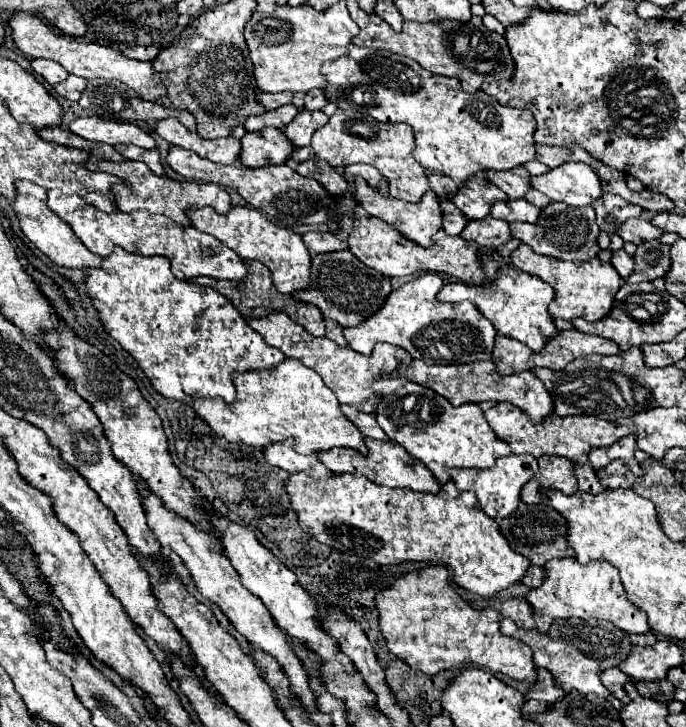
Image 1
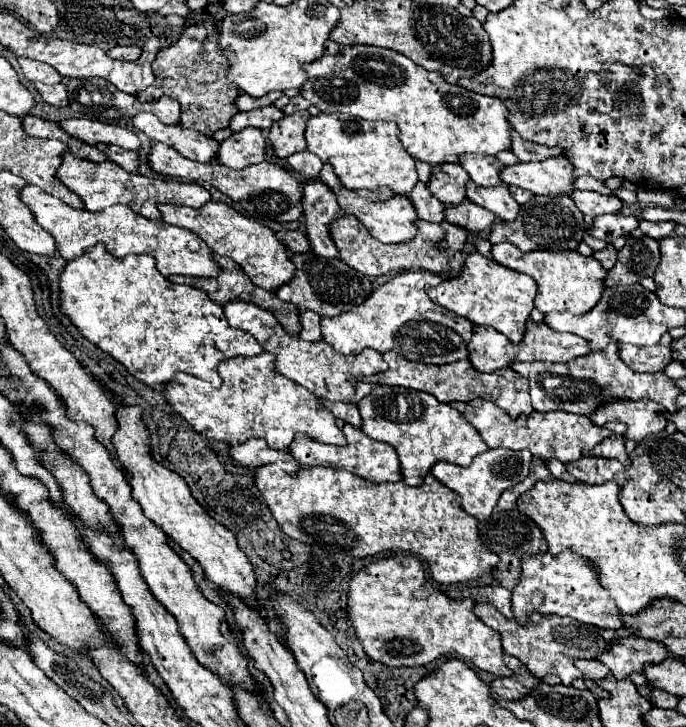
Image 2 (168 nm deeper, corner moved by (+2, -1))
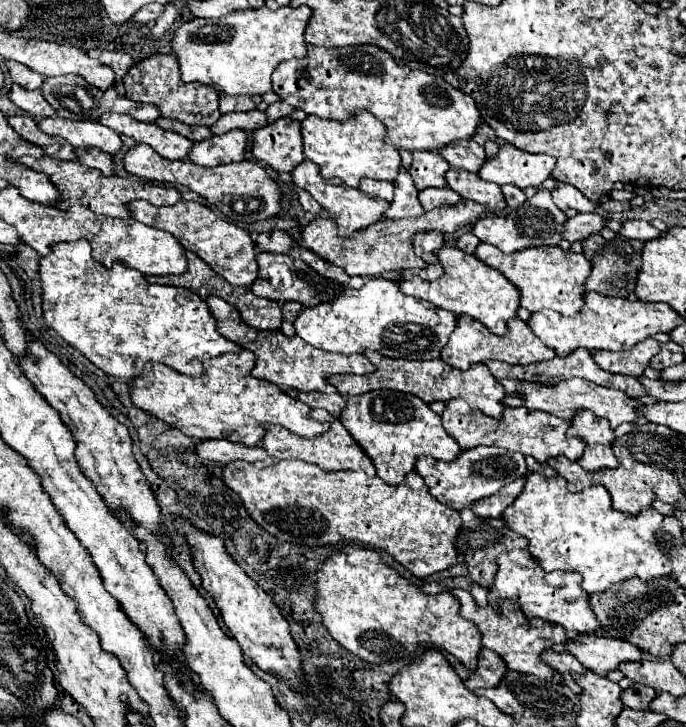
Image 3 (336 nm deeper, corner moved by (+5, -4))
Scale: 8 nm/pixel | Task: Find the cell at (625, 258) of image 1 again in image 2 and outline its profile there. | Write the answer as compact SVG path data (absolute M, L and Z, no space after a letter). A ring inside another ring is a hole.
M607 247L603 251L597 251L593 257L597 257L597 261L605 267L605 269L611 269L611 265L615 263L617 259L617 249L615 247Z

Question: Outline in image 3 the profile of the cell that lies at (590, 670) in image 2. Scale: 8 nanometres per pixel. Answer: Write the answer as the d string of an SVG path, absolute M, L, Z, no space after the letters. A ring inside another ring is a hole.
M548 648L548 650L544 650L544 654L542 654L540 658L544 658L544 662L562 676L564 684L566 684L574 694L580 694L580 688L578 688L576 682L572 680L572 672L582 674L582 672L584 672L584 666L582 666L572 654L568 654L568 652L556 652L556 650Z

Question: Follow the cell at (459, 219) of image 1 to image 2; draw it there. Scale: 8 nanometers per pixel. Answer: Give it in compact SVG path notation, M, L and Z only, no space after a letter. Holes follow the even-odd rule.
M417 183L417 187L411 191L411 201L419 213L419 219L431 221L431 223L443 223L445 221L445 205L439 203L429 191L425 183Z

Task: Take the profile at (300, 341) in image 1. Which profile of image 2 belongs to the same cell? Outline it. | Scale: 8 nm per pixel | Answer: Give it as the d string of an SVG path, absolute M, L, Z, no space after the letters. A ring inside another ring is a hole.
M231 301L223 309L231 327L251 333L265 351L277 357L277 371L283 377L289 377L291 381L307 387L321 399L341 401L341 403L359 403L359 399L363 397L359 389L359 381L367 375L383 373L389 367L383 361L383 355L375 349L365 349L355 357L345 357L345 355L339 355L339 351L335 351L329 343L323 343L323 341L309 343L295 335L287 335L287 331L279 327L279 321L275 319L275 315L271 315L271 311L263 311L261 307L255 307L251 303Z

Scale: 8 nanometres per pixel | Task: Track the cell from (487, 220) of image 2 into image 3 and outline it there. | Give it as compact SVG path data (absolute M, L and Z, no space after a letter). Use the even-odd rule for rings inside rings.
M428 188L428 190L418 192L418 200L424 210L434 210L440 206L456 204L460 200L460 196L450 188Z

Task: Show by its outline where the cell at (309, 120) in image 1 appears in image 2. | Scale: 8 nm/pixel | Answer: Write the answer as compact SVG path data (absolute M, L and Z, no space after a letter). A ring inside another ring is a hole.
M297 111L295 115L283 117L271 125L269 141L275 149L275 155L285 159L305 149L305 125L309 117L309 111Z

